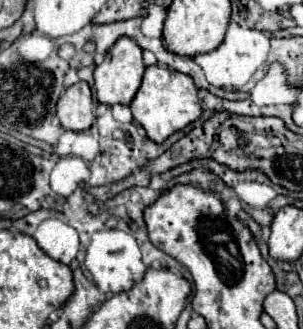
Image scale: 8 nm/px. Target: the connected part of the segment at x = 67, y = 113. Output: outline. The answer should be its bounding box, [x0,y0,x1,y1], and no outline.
[56,81,94,131]

